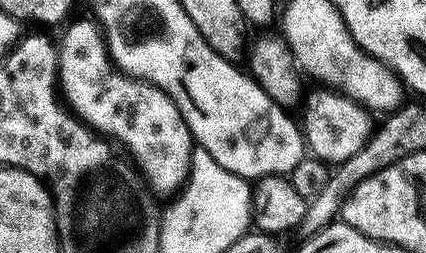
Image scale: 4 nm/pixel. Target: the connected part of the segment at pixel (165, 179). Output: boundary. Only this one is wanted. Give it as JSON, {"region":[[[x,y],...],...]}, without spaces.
{"region":[[[94,21],[75,22],[64,32],[63,39],[58,39],[57,86],[61,91],[62,101],[70,107],[76,118],[100,135],[106,136],[112,143],[120,142],[131,153],[130,161],[145,179],[152,195],[174,195],[186,182],[187,175],[191,173],[193,139],[191,129],[185,124],[177,104],[173,104],[169,95],[153,83],[145,82],[142,78],[132,78],[113,68],[110,57],[105,53],[103,35]]]}

